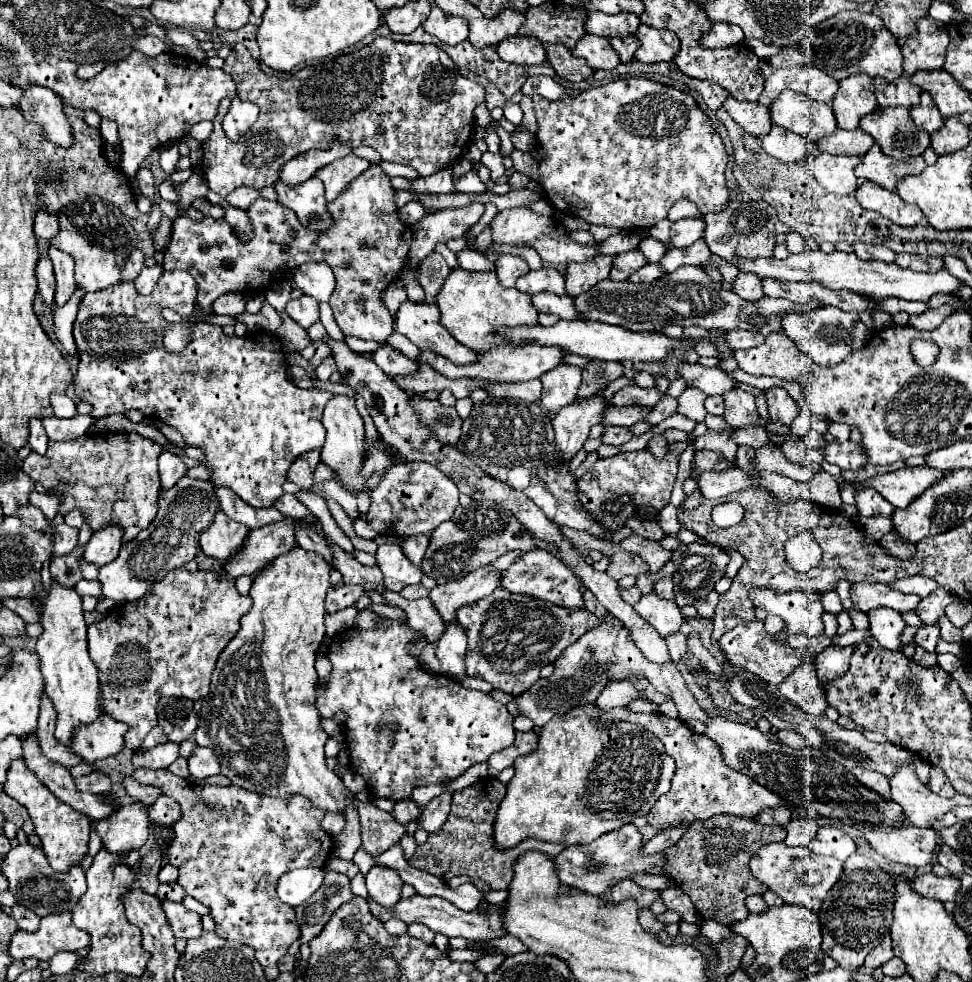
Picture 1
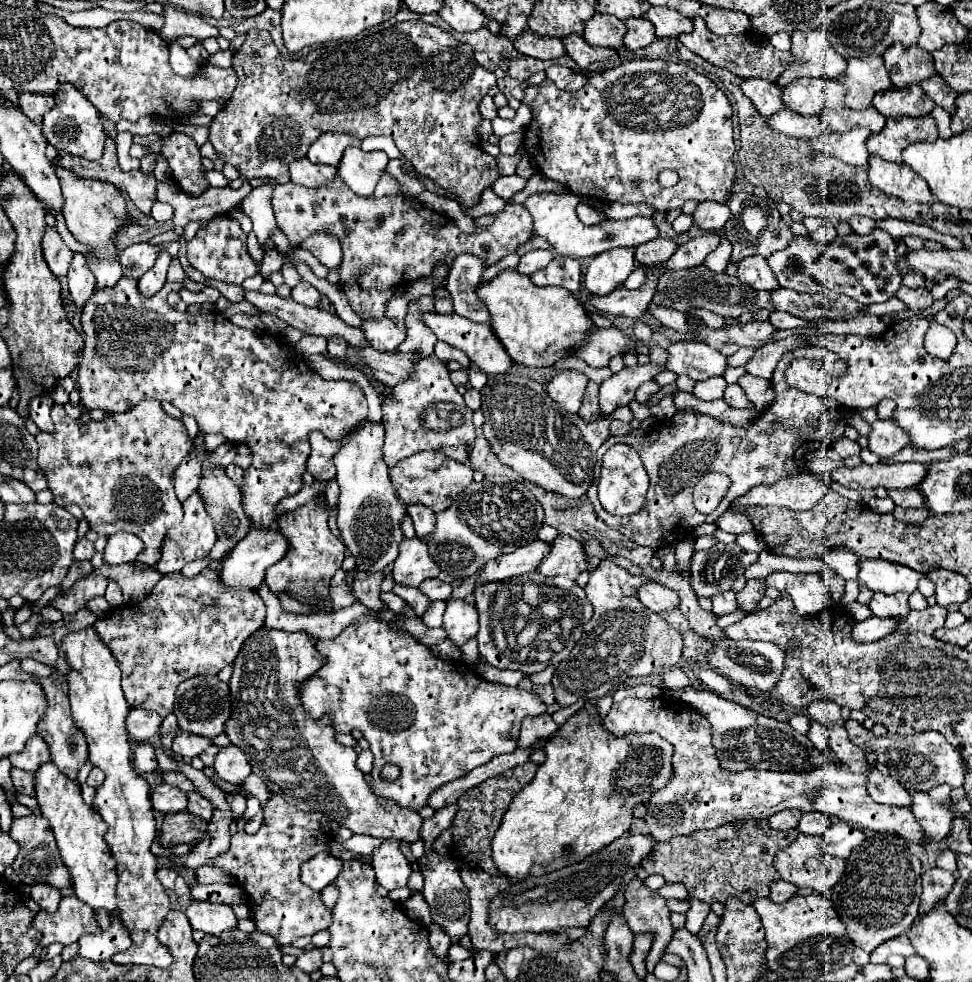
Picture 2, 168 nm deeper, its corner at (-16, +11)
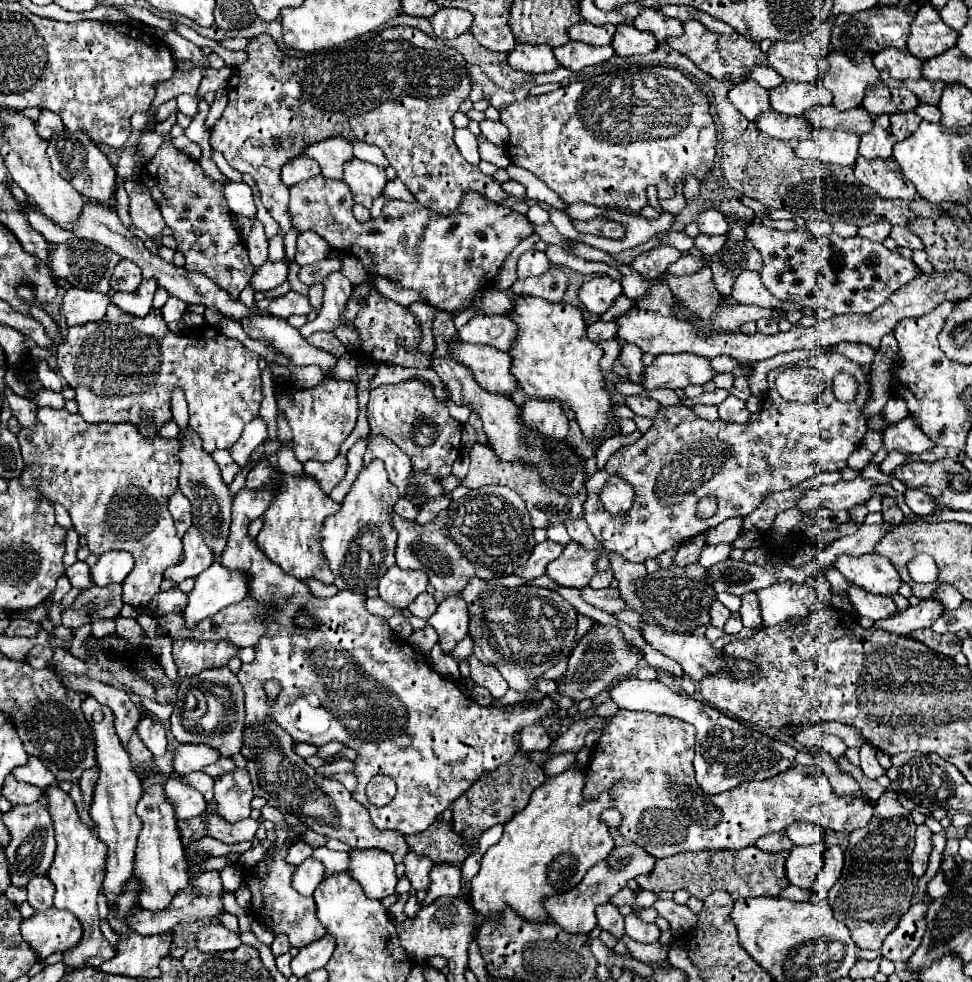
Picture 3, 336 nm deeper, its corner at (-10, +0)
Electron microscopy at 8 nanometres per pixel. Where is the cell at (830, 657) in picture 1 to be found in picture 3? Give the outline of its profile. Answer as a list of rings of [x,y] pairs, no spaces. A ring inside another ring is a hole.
[[[930,598],[926,602],[920,602],[918,606],[912,606],[912,608],[904,610],[904,612],[898,612],[896,616],[878,620],[874,628],[890,630],[890,632],[896,632],[896,634],[908,634],[912,630],[932,626],[936,622],[936,618],[942,616],[942,614],[944,614],[942,602]]]

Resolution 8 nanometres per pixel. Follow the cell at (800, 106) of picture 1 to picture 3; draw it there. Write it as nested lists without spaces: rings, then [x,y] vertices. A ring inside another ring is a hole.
[[[782,82],[780,86],[770,88],[768,94],[772,108],[786,116],[804,116],[804,112],[814,104],[822,106],[832,104],[830,92],[818,82],[806,82],[806,84]]]

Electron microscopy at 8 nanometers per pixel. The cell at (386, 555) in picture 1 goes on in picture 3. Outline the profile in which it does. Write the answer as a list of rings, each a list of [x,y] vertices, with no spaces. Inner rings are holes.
[[[396,564],[382,576],[378,590],[380,598],[396,608],[406,608],[418,594],[426,592],[428,576],[418,570],[402,570]]]

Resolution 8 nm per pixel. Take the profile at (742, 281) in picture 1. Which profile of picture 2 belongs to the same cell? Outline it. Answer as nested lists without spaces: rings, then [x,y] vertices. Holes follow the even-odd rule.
[[[746,257],[738,263],[738,279],[758,291],[774,291],[778,287],[772,269],[764,257]]]

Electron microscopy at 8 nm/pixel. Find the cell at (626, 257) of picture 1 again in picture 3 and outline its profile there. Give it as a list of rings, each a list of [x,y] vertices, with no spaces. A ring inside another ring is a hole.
[[[656,246],[648,252],[642,252],[634,262],[632,262],[632,268],[638,270],[642,276],[646,278],[660,278],[666,268],[676,262],[682,254],[672,248],[672,246]]]

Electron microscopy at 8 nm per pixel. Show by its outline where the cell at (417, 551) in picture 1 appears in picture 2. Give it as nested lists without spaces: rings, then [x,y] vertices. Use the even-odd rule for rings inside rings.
[[[420,505],[408,507],[408,515],[414,521],[416,537],[422,541],[432,541],[432,535],[436,531],[436,515],[428,511],[428,507],[420,507]]]

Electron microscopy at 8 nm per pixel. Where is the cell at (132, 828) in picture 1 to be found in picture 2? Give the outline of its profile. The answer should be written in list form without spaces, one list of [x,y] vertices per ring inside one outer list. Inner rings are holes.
[[[166,783],[158,785],[150,793],[150,797],[152,797],[154,811],[158,811],[162,815],[166,815],[166,813],[178,813],[178,811],[186,809],[186,803],[188,803],[186,801],[186,793],[182,793],[180,789],[176,789],[172,785],[166,785]]]

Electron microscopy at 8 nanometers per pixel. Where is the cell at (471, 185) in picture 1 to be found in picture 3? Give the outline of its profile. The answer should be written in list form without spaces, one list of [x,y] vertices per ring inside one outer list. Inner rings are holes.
[[[386,28],[368,40],[358,40],[336,50],[312,52],[306,56],[290,56],[278,48],[272,36],[260,34],[250,40],[248,60],[232,70],[228,80],[228,106],[222,118],[210,130],[212,150],[220,150],[228,164],[238,172],[248,172],[262,196],[262,204],[280,224],[282,232],[270,240],[270,260],[284,258],[282,236],[292,228],[288,212],[288,186],[282,186],[278,178],[284,162],[302,154],[314,140],[326,140],[332,136],[344,136],[348,140],[358,138],[366,144],[382,148],[390,166],[398,178],[406,184],[412,196],[438,214],[448,214],[458,206],[458,194],[462,190],[478,190],[492,202],[502,202],[508,194],[492,178],[480,172],[478,166],[468,164],[454,144],[452,114],[470,94],[468,68],[462,54],[442,40],[432,38],[416,28]]]

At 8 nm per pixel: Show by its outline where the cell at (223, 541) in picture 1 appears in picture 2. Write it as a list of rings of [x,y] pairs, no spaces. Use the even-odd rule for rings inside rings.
[[[202,433],[198,435],[198,445],[200,445],[200,453],[196,455],[196,459],[200,459],[202,463],[202,483],[200,483],[200,493],[204,495],[204,503],[208,507],[208,513],[212,513],[212,519],[216,523],[216,533],[218,533],[218,543],[212,547],[212,553],[206,557],[208,561],[210,559],[222,559],[248,531],[250,531],[250,523],[252,523],[252,517],[244,511],[242,507],[242,493],[240,489],[224,475],[222,469],[216,469],[216,467],[208,467],[208,455],[202,447]]]

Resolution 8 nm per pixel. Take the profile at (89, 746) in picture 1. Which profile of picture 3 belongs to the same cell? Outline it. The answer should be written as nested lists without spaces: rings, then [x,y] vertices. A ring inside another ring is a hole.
[[[144,716],[136,728],[138,736],[142,738],[142,742],[146,744],[146,748],[156,756],[164,756],[166,754],[166,746],[168,746],[168,738],[166,738],[166,726],[162,720],[158,720],[156,716]]]

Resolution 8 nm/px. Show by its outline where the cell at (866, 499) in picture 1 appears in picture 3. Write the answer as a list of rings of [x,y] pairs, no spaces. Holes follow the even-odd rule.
[[[908,490],[904,494],[904,500],[906,500],[908,508],[914,514],[918,514],[918,516],[928,516],[928,514],[932,514],[938,508],[938,504],[934,502],[934,498],[930,498],[928,494],[924,494],[922,490]]]

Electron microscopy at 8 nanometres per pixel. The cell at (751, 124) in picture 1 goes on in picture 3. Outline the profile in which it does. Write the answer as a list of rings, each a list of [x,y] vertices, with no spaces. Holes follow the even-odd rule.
[[[744,80],[740,84],[736,84],[734,88],[730,88],[728,92],[728,100],[736,106],[738,112],[742,112],[748,120],[756,120],[758,114],[770,110],[770,102],[768,102],[768,92],[752,82],[752,80]]]

